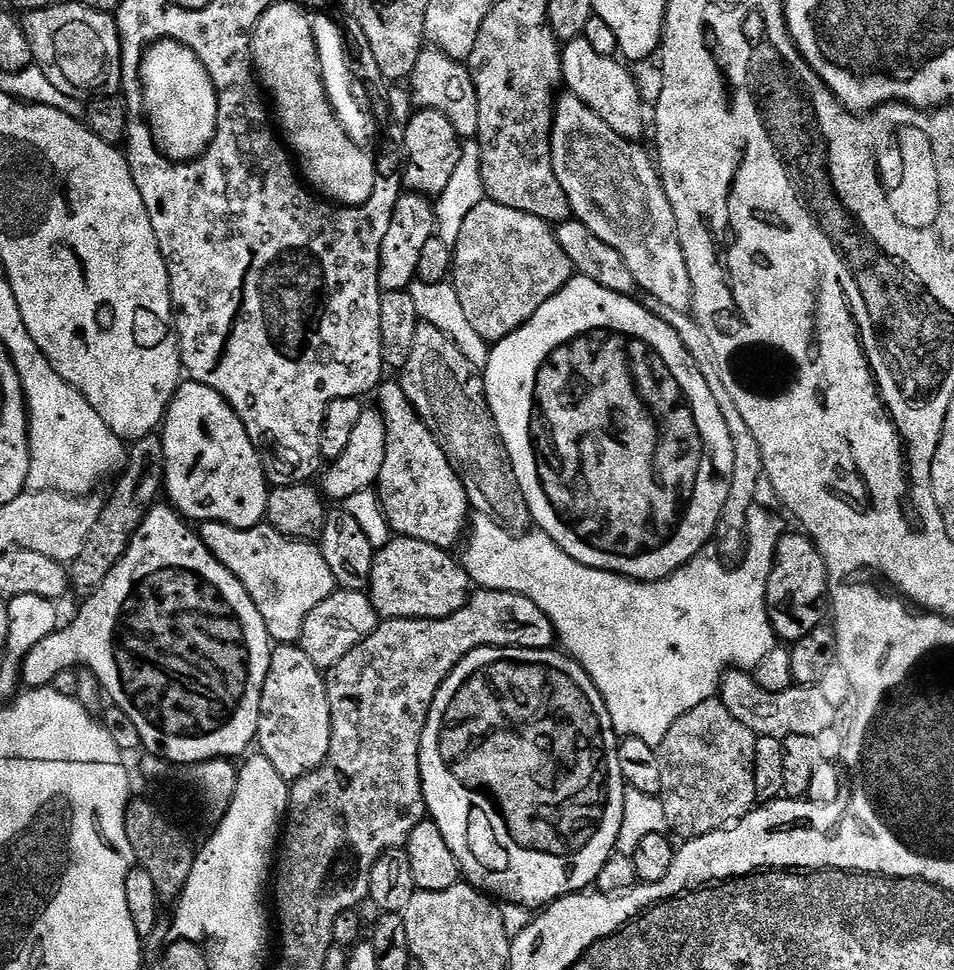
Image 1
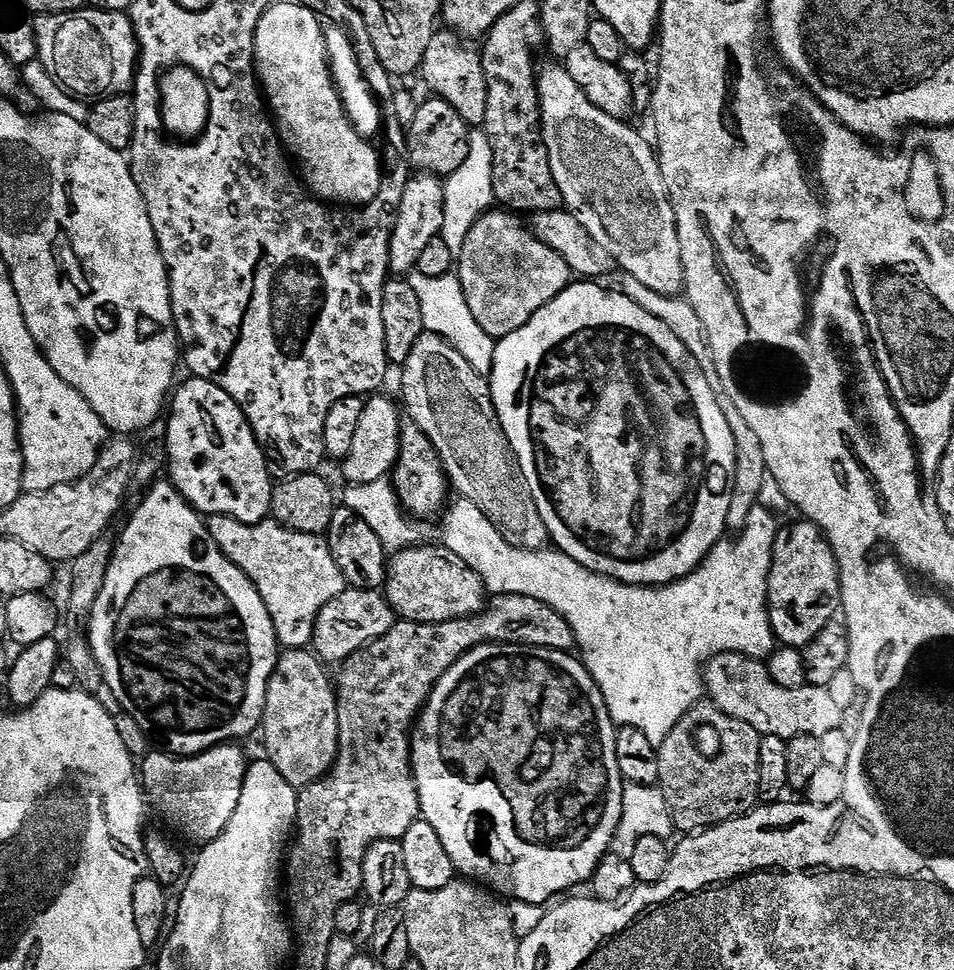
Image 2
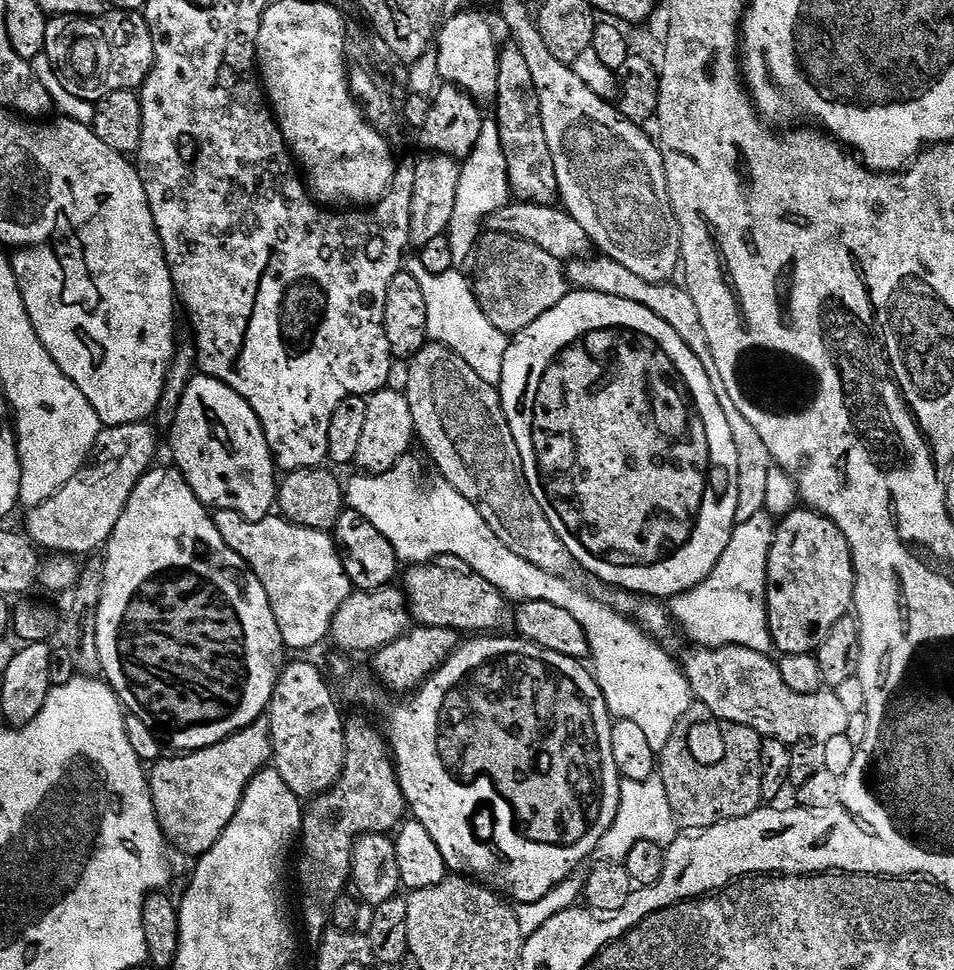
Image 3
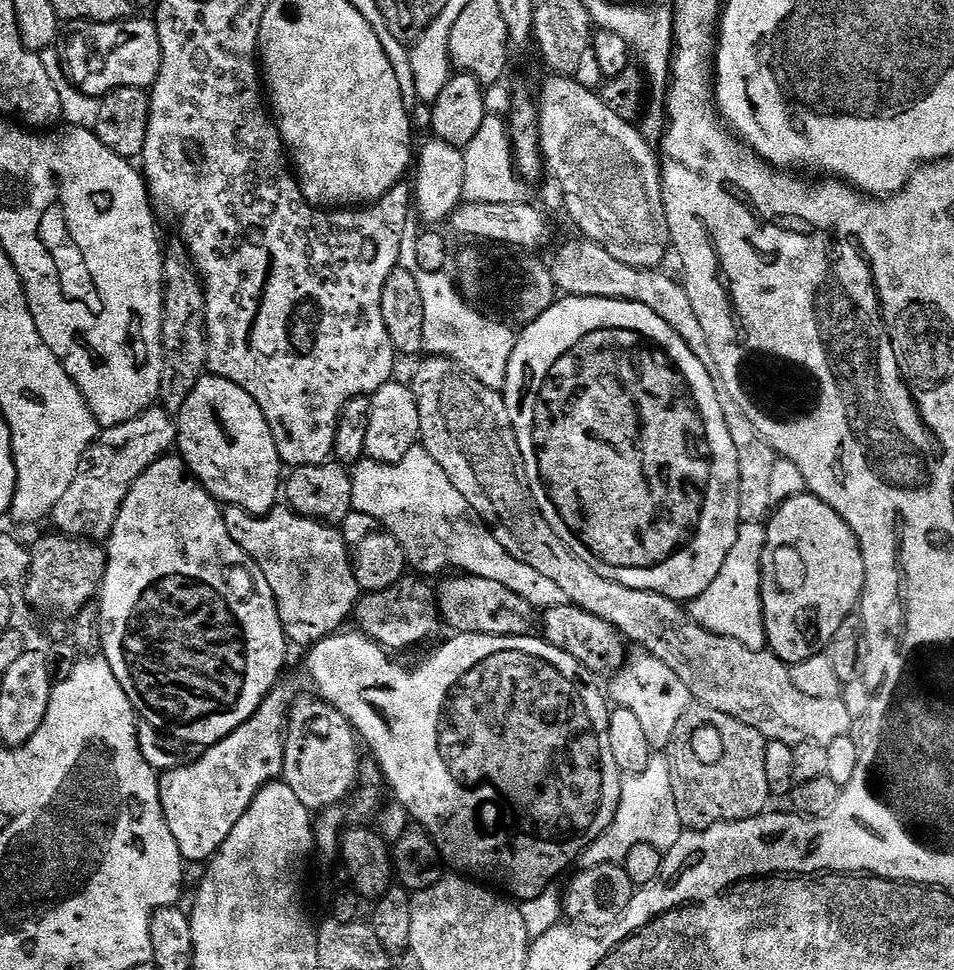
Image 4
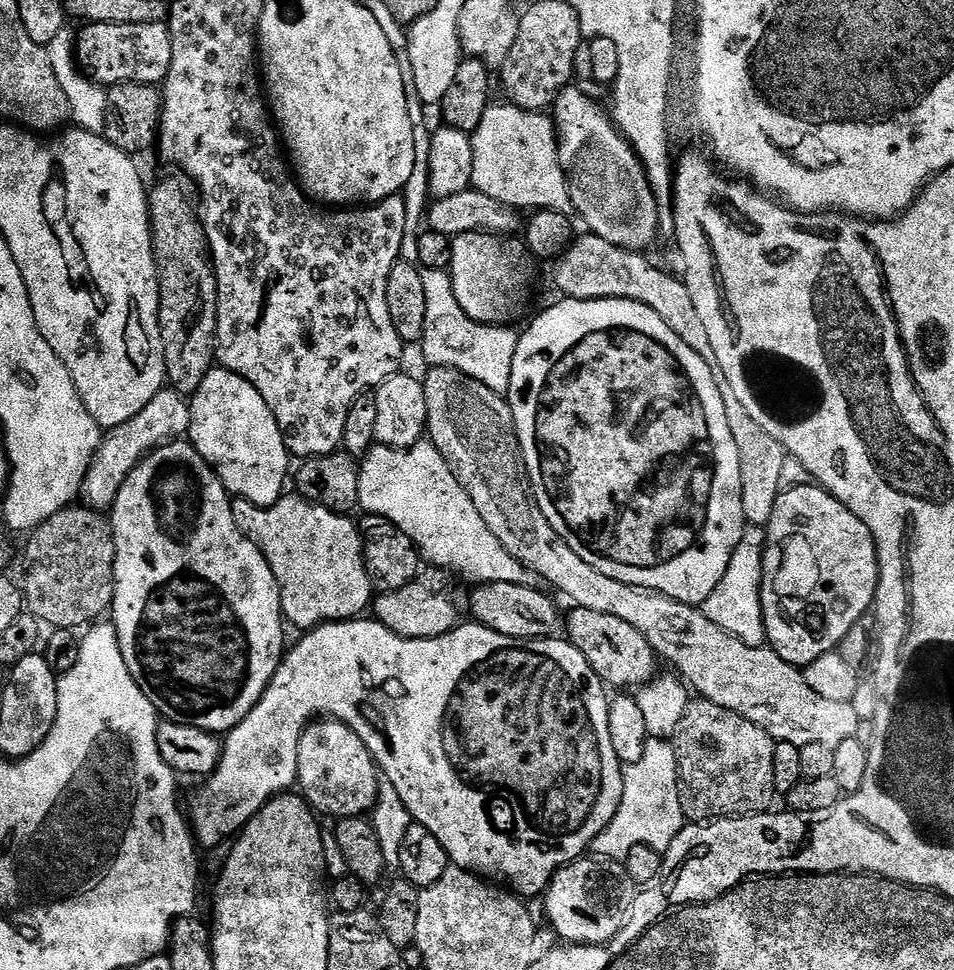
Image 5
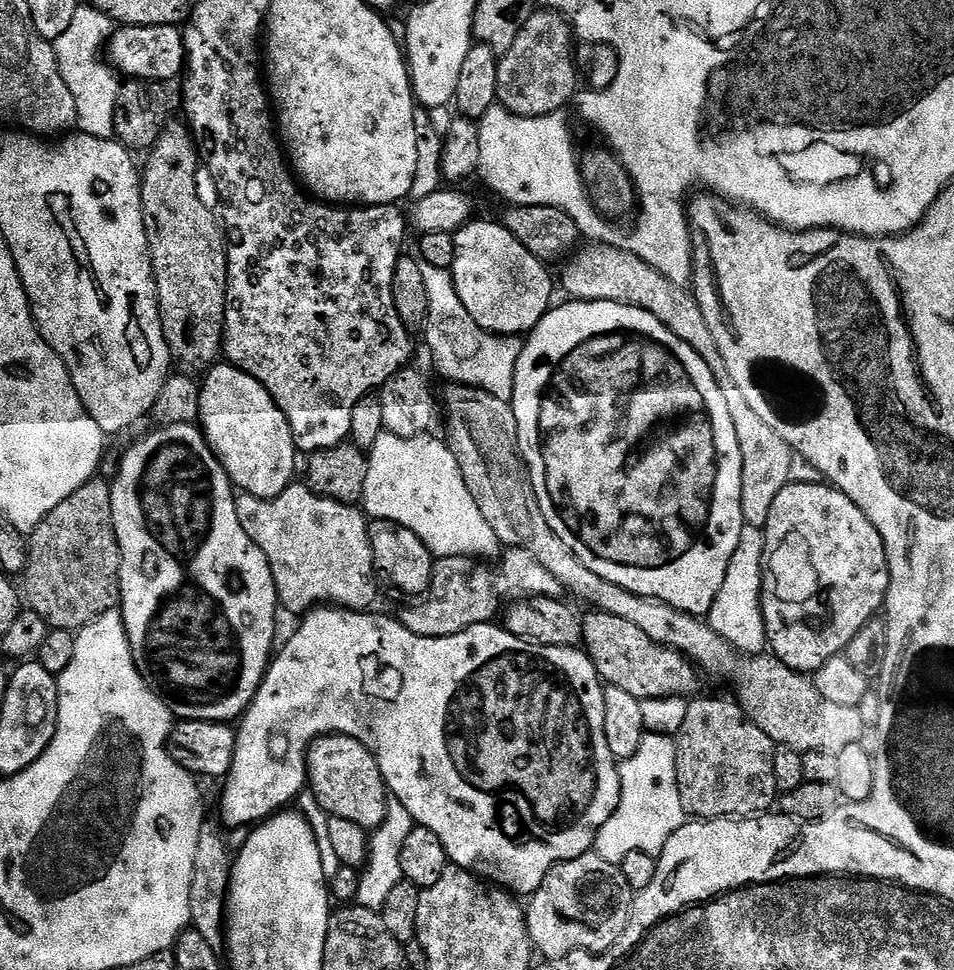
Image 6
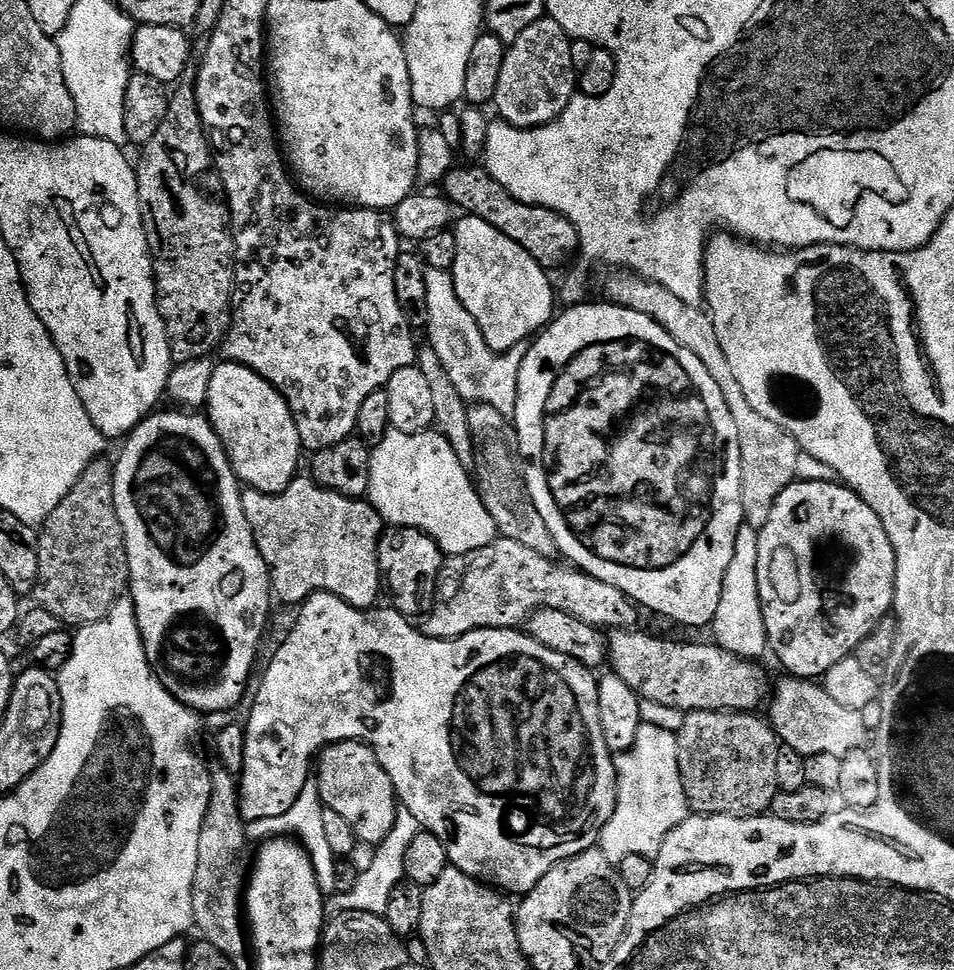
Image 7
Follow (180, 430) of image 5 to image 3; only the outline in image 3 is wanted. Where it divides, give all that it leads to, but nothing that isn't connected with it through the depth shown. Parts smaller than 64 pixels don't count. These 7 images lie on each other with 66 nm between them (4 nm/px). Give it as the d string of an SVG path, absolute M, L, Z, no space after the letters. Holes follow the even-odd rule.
M148 422L101 427L90 462L62 490L27 513L28 539L37 549L49 548L49 553L77 558L95 553L95 548L103 549L118 526L118 518L122 518L122 510L126 510L126 502L130 502L130 494L153 467L156 435L157 429Z

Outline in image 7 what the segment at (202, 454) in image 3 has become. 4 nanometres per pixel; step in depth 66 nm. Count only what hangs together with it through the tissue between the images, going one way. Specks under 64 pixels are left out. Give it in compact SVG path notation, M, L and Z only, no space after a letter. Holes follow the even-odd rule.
M217 363L212 370L206 401L208 420L224 444L241 485L278 494L301 471L302 445L290 406L283 394L254 370L244 364L223 363Z

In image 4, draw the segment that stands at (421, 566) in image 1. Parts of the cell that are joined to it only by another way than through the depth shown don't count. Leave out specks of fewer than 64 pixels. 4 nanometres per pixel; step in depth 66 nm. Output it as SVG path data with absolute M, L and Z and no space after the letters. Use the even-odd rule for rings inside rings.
M448 574L436 588L436 603L440 605L440 618L449 624L453 633L490 634L491 636L526 636L537 627L538 612L529 600L524 600L502 582L478 578L467 574Z

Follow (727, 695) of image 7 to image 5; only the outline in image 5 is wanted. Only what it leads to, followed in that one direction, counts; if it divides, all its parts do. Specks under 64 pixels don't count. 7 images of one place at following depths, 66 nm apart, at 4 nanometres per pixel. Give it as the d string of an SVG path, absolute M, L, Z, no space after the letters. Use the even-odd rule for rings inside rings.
M573 607L571 611L566 616L566 639L590 662L594 674L598 674L605 685L612 687L613 684L616 690L636 690L657 675L655 650L630 622L622 622L622 618L614 618L614 614L598 614L585 608Z

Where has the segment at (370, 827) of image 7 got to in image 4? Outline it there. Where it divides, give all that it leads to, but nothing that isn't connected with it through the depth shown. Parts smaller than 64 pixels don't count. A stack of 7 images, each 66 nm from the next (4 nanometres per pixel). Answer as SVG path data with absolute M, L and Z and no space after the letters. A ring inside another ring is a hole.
M300 696L297 700L295 697L291 701L284 733L282 780L290 786L290 790L294 790L302 806L319 814L325 808L343 805L343 800L353 795L358 784L362 757L356 749L358 737L350 721L333 704L312 696Z

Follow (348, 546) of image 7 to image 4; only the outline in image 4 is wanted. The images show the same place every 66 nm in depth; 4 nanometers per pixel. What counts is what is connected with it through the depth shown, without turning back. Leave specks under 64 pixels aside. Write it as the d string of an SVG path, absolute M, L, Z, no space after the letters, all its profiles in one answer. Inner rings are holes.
M228 506L223 509L223 514L230 538L234 538L234 542L238 542L238 546L242 546L242 550L246 550L266 574L266 582L270 582L276 608L280 611L280 621L284 624L284 634L293 645L314 645L341 631L347 620L349 623L362 593L354 578L352 557L348 554L343 535L333 525L300 516L287 506L277 506L265 516L252 516L246 510Z

